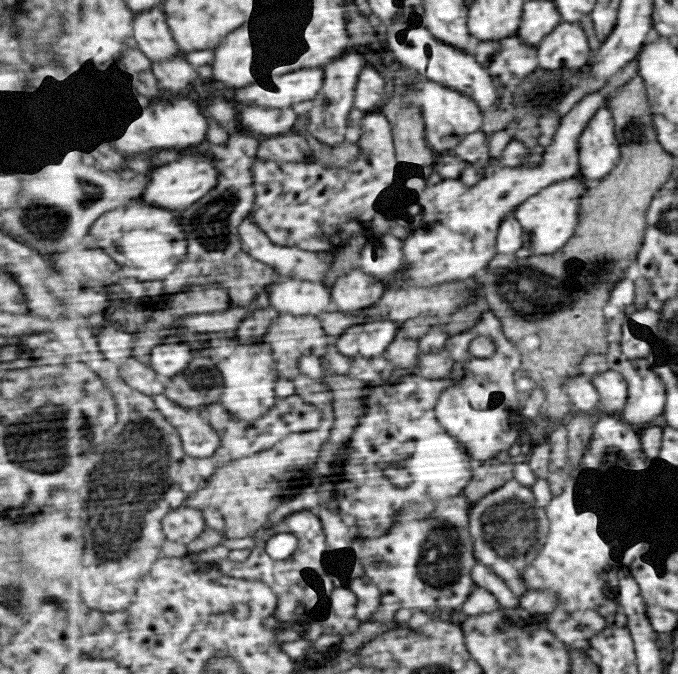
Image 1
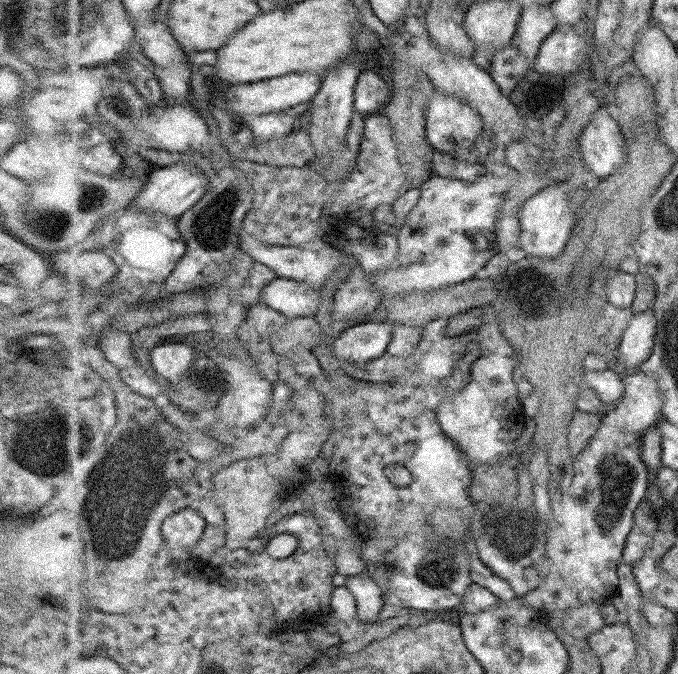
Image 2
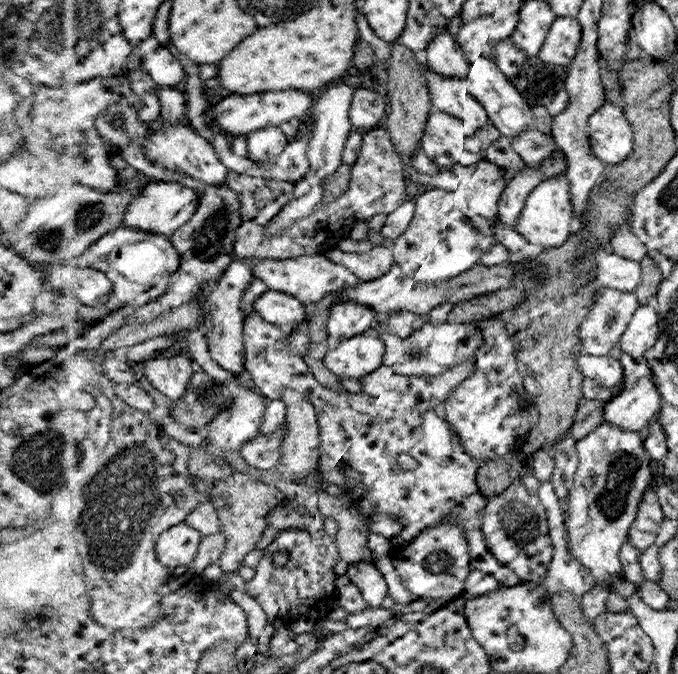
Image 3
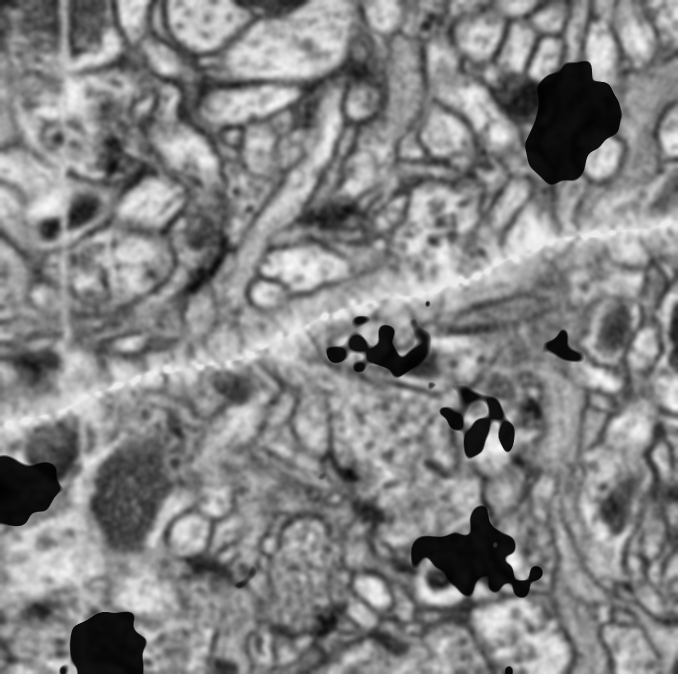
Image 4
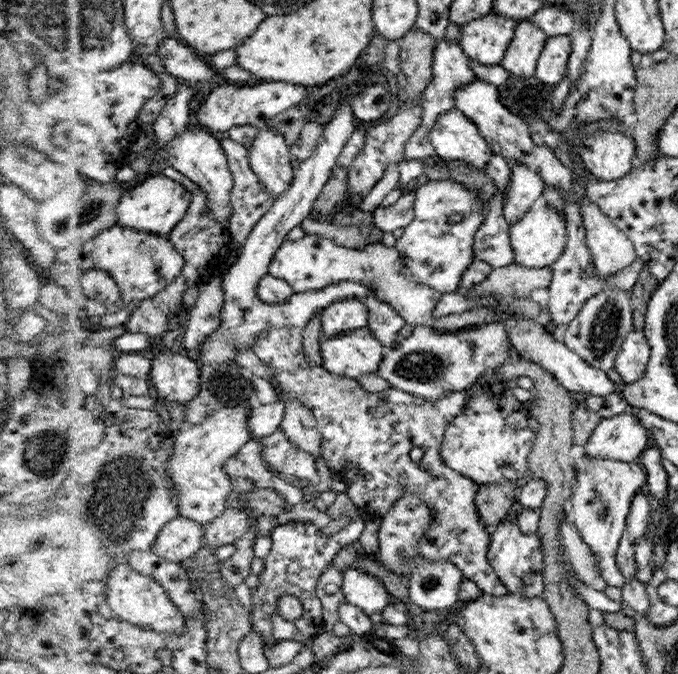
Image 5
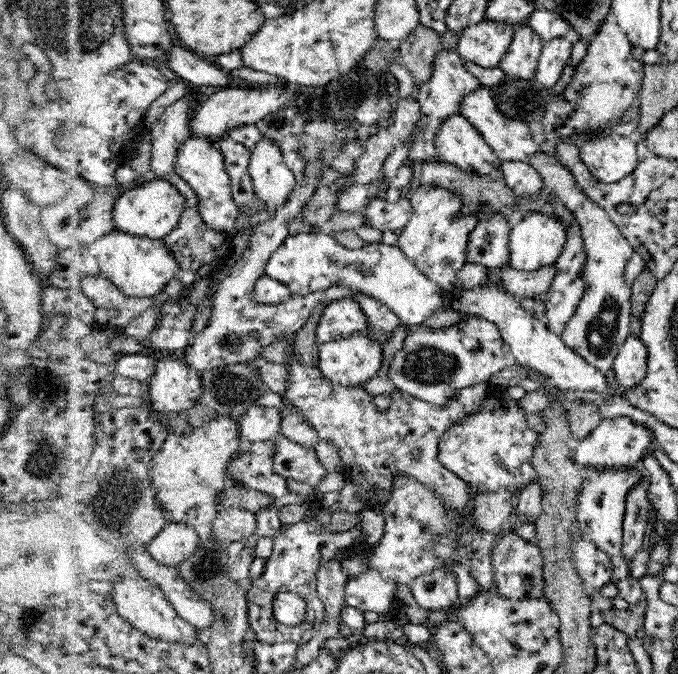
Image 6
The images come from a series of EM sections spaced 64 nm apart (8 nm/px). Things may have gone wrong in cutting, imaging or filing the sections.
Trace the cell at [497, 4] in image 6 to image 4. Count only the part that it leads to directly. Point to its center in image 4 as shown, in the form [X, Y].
[515, 5]

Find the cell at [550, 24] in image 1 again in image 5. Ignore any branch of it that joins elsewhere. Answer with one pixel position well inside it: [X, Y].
[522, 57]

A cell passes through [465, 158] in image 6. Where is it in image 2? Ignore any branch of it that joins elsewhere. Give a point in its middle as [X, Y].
[451, 122]

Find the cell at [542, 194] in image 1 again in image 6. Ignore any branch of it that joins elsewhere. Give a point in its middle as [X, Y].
[536, 243]

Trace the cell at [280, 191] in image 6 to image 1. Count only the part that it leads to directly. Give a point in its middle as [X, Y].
[270, 122]

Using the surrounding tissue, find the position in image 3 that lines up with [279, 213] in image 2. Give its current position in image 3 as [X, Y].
[275, 226]

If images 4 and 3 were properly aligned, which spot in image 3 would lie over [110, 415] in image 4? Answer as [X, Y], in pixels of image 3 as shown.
[97, 432]

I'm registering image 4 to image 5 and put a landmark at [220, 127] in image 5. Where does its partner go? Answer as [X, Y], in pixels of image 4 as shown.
[211, 129]

